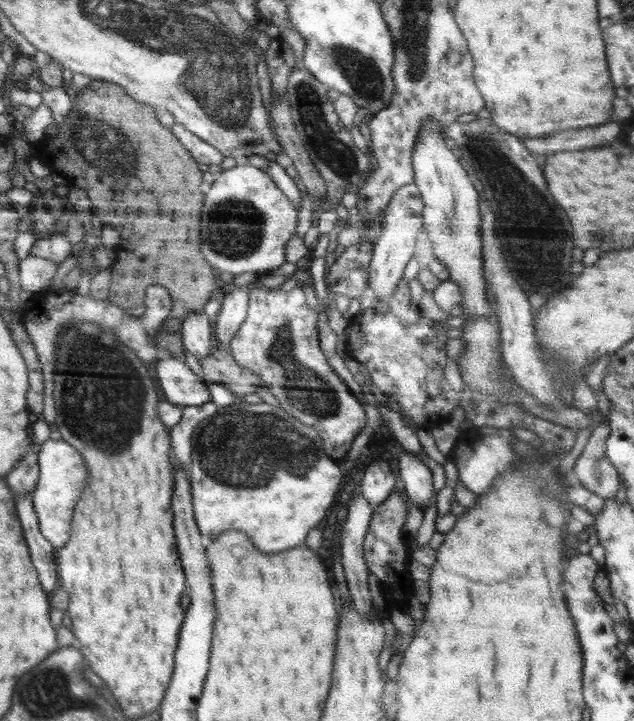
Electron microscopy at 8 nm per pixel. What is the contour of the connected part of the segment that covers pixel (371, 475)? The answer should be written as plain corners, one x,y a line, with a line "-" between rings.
374,460
368,464
363,472
360,485
361,493
374,507
378,506
387,496
395,490
396,477
390,471
388,463
384,460

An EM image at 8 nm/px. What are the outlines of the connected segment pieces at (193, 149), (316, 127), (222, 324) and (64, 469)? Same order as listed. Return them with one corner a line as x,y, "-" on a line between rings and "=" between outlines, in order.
175,122
171,127
171,131
198,164
207,164
215,169
225,158
223,153
217,148
208,144
208,142
204,142
204,140
200,140
200,138
192,134
187,128
184,128
183,124
=
302,58
292,67
287,80
286,95
290,103
291,117
304,150
322,179
326,181
328,199
332,210
336,210
345,193
358,194
362,188
361,179
373,161
354,145
350,131
336,114
333,102
328,96
329,89
304,66
=
234,287
234,290
227,292
224,301
222,302
221,309
217,314
216,320
216,336
217,342
220,342
224,348
229,347
230,341
233,339
234,334
240,325
244,322
247,316
247,309
249,303
249,289
250,287
=
48,439
39,450
39,483
33,492
33,505
41,533
56,549
64,546
70,538
72,515
89,478
84,457
76,451
62,439

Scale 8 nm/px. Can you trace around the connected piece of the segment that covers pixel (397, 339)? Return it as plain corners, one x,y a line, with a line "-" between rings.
404,277
398,283
395,293
385,302
388,304
388,312
380,314
367,311
364,314
360,313
356,322
350,322
350,336
342,350
350,353
354,360
358,360
367,368
369,377
378,390
400,405
403,410
400,412
402,417
407,416
408,420
419,426
430,420
432,414
436,414
436,418
448,418
454,408
462,408
464,416
472,422
474,428
529,428
563,456
572,449
576,440
575,430
528,414
508,399
473,391
468,385
462,391
452,389
444,377
444,369
448,362
445,346
449,338
445,332
438,334
434,329
434,321
426,320
419,313

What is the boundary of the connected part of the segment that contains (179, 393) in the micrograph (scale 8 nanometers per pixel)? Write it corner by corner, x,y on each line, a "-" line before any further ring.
160,354
155,362
158,387
168,402
192,406
211,400
205,379
198,377
182,359

